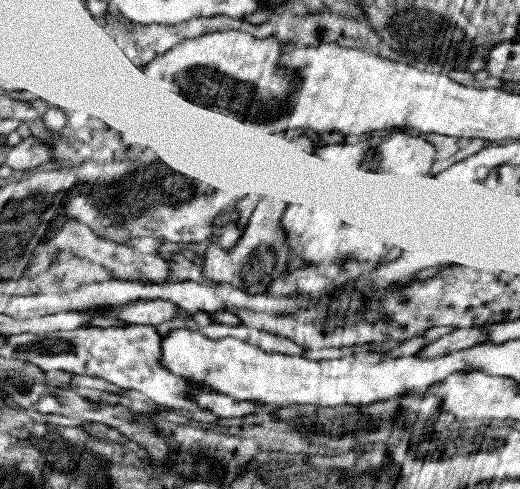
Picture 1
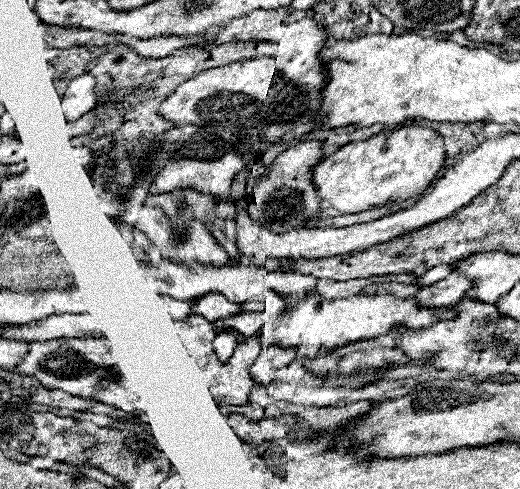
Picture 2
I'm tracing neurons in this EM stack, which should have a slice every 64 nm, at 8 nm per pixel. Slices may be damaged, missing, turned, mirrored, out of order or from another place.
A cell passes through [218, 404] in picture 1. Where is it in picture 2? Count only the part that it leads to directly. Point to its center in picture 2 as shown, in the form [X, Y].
[261, 396]

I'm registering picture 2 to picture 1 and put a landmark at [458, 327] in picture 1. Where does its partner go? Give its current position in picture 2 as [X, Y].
[471, 265]

